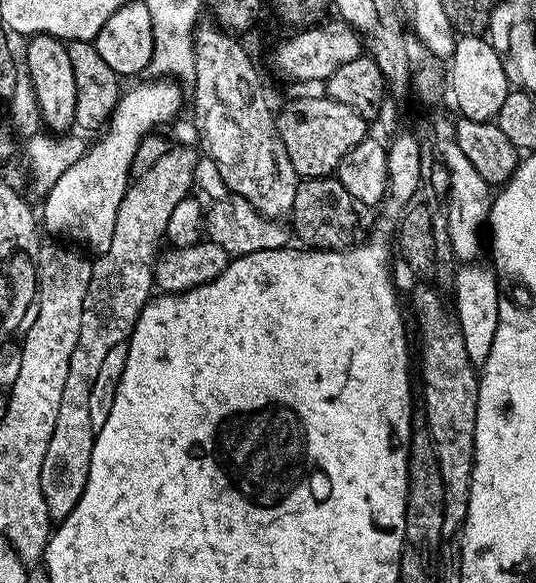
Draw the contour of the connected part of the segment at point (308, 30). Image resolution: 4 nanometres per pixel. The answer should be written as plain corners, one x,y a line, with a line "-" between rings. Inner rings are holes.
339,17
329,23
317,22
297,30
297,35
284,39
272,51
272,67
284,79
297,79
300,83
323,84
341,65
347,65
362,54
359,32

